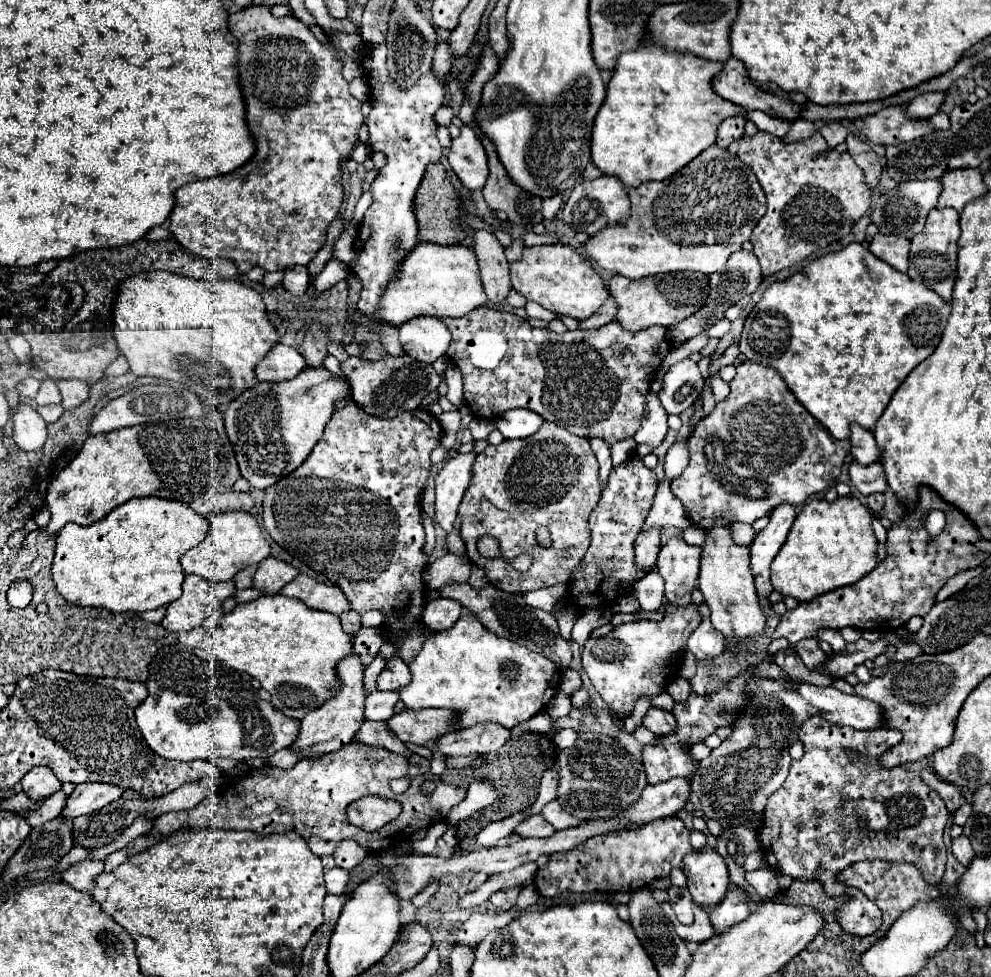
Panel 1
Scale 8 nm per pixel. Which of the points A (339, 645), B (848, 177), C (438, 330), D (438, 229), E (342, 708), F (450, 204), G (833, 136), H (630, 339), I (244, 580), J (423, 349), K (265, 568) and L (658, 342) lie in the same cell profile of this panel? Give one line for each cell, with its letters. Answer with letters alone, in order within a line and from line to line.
A
B
C J
D F
E
G
H L
I
K

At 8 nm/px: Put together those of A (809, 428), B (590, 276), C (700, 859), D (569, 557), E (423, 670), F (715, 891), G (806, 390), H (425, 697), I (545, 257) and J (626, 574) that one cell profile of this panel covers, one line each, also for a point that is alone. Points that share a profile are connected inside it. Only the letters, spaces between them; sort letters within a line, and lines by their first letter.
A
B I
C F
D
E H
G
J

